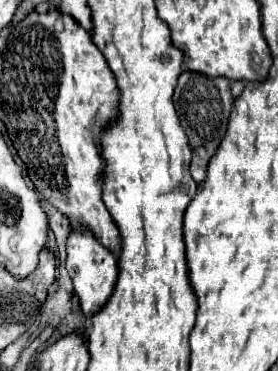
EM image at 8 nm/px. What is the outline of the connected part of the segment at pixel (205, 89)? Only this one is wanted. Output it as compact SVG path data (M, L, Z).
M184 71L178 79L176 91L174 91L174 105L180 115L180 123L190 139L190 149L192 149L192 163L190 163L190 175L192 179L200 185L204 181L206 165L214 151L218 149L228 117L232 111L232 93L230 93L230 81L226 77L206 77L204 73L188 73Z

